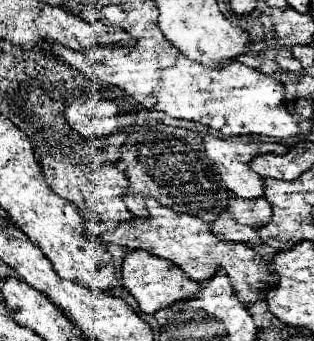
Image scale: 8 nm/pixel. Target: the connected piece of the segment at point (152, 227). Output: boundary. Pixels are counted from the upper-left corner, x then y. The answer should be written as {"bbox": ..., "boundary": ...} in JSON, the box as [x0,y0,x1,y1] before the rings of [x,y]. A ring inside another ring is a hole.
{"bbox":[99,198,273,304],"boundary":[[[145,198],[145,202],[147,202],[147,212],[149,212],[147,218],[125,220],[125,222],[117,224],[113,230],[103,232],[99,236],[99,240],[107,242],[107,244],[119,244],[127,250],[133,250],[133,248],[149,250],[149,252],[157,254],[159,258],[175,262],[193,280],[205,280],[221,266],[227,272],[231,286],[243,304],[263,298],[261,290],[265,288],[265,284],[273,282],[273,276],[269,274],[269,264],[263,256],[253,252],[247,244],[227,242],[227,240],[217,238],[209,230],[207,222],[203,222],[197,216],[173,212],[171,208],[159,204],[155,198]]]}

